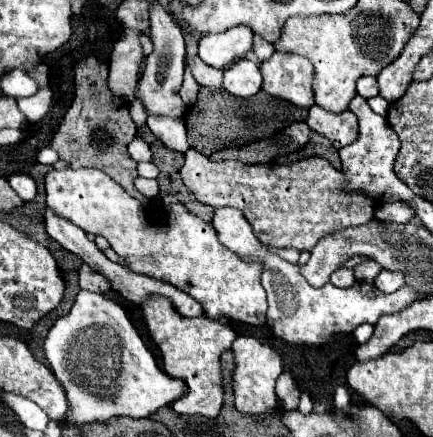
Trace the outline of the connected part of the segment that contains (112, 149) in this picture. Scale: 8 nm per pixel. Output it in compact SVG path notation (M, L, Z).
M86 58L76 64L76 96L68 108L58 132L52 138L52 148L58 152L60 160L66 160L72 168L98 168L104 170L112 180L116 180L130 196L146 202L146 198L134 188L136 162L130 158L126 146L136 136L136 126L128 112L128 102L116 98L108 86L108 64L98 62L96 58Z

